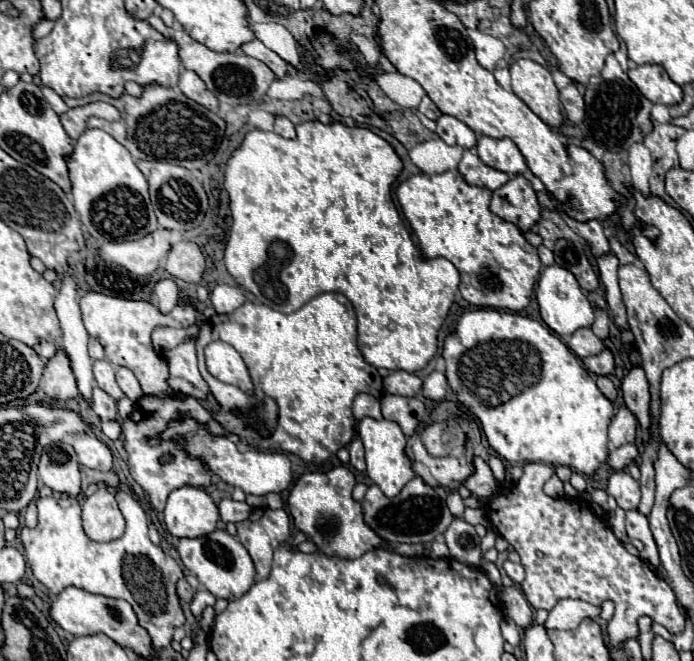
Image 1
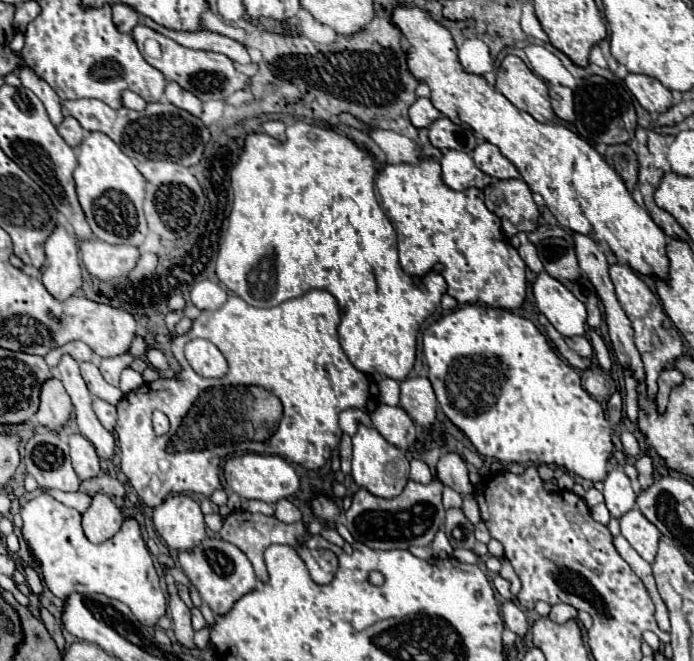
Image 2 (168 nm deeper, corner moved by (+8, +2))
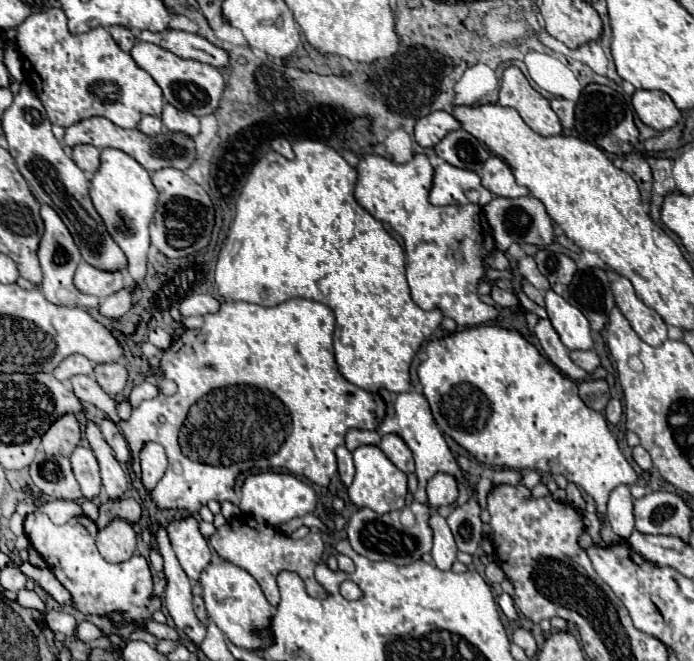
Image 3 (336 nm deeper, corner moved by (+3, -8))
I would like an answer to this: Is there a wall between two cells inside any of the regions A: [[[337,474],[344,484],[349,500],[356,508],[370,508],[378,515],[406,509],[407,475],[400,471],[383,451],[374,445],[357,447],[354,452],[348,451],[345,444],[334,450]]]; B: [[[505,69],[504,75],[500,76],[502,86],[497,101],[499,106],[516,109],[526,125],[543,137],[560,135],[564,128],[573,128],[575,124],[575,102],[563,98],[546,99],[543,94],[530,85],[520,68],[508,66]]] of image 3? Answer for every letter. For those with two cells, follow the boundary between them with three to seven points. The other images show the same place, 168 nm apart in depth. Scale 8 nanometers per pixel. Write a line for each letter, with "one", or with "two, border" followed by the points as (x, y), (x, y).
A: two, border (352, 452), (354, 474), (351, 483), (346, 489)
B: two, border (549, 100), (549, 104), (563, 128)

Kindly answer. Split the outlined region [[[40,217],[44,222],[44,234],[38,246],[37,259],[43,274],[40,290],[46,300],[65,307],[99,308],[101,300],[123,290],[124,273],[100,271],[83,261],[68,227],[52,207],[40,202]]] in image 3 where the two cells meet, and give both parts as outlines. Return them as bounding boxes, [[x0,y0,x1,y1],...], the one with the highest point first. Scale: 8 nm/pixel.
[[37,202,101,309],[73,261,123,300]]

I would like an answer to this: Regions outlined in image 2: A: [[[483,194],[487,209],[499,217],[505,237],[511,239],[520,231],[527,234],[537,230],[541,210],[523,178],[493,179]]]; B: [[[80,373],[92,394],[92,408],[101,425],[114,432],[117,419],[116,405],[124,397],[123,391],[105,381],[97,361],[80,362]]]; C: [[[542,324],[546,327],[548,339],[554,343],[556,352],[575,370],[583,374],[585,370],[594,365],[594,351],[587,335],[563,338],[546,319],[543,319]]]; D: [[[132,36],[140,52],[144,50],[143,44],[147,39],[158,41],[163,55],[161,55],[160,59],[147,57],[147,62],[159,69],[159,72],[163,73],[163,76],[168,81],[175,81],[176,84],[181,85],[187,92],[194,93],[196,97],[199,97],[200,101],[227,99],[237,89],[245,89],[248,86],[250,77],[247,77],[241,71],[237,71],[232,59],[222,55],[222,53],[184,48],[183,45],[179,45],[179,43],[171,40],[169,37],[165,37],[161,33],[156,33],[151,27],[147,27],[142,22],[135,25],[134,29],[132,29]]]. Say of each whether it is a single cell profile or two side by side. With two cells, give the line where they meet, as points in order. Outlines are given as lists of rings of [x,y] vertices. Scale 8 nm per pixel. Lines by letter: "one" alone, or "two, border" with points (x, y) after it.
A: one
B: two, border (92, 396), (102, 398), (115, 406)
C: two, border (564, 338), (563, 340), (566, 344), (581, 356), (592, 358)
D: one

